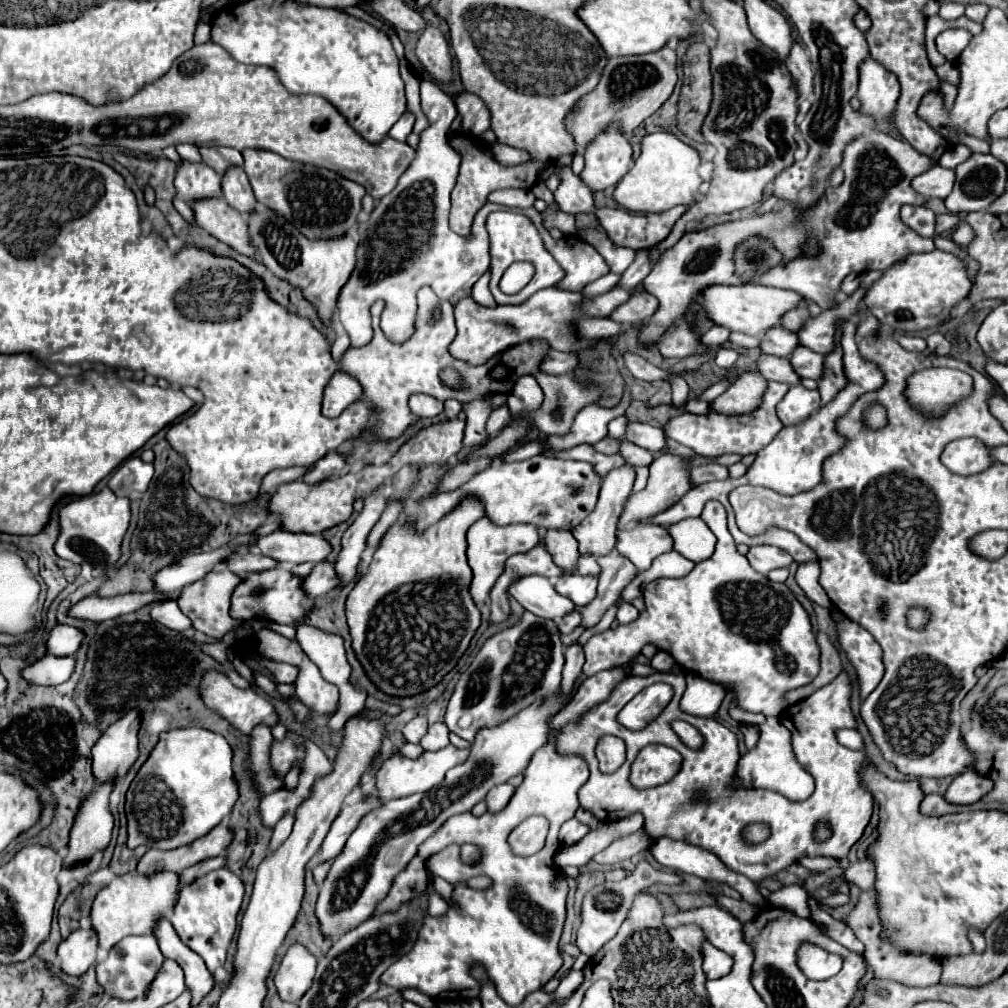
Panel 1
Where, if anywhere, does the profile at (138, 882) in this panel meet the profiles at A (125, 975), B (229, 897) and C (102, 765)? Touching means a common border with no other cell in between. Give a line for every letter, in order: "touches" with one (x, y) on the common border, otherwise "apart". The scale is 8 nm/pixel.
A: touches (130, 935)
B: touches (175, 903)
C: apart

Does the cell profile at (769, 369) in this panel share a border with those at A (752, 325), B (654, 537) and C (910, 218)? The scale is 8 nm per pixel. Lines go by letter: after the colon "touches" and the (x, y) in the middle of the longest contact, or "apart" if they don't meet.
A: apart
B: apart
C: apart

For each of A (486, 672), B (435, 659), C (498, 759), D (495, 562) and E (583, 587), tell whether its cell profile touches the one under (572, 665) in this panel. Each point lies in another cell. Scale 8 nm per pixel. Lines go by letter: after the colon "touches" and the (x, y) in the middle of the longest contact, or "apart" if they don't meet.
A: touches (562, 668)
B: apart
C: touches (571, 687)
D: apart
E: apart

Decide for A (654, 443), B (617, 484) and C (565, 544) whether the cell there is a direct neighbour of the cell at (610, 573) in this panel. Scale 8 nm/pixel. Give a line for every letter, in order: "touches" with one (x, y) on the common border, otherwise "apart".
A: apart
B: touches (606, 552)
C: apart

